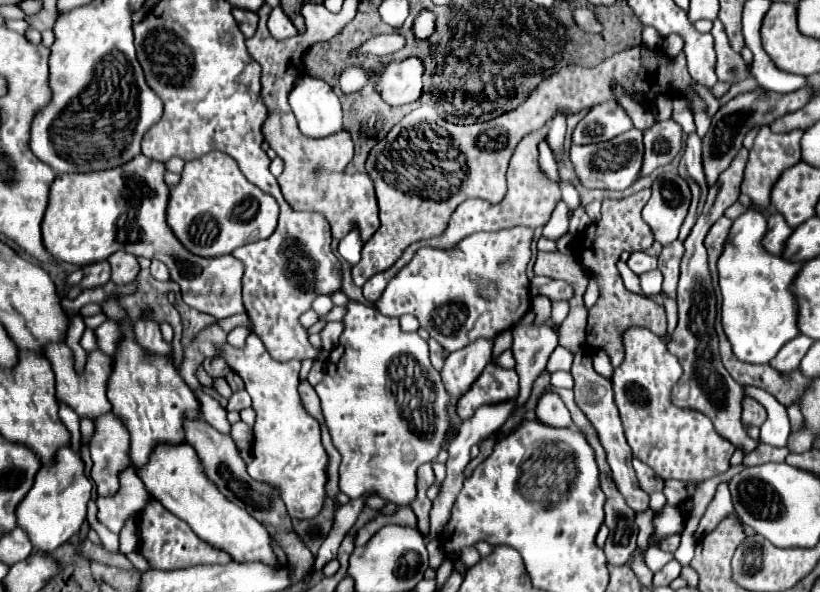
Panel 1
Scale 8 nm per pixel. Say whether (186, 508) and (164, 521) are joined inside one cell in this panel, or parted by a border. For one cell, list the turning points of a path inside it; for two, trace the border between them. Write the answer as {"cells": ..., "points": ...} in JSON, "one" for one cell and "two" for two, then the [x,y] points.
{"cells":"two","points":[[151,497],[158,499],[165,509],[168,509],[173,515],[185,521],[205,543],[208,543],[215,549],[228,553],[231,556],[232,562]]}

